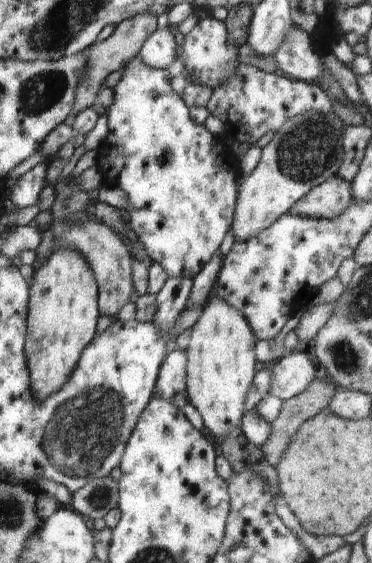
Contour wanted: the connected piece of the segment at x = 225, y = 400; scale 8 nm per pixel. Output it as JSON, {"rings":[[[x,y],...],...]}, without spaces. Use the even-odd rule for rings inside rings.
{"rings":[[[220,297],[208,299],[196,324],[190,328],[190,338],[185,353],[187,358],[185,391],[189,394],[189,403],[198,410],[203,425],[216,437],[226,436],[236,426],[241,426],[244,416],[246,395],[255,377],[257,358],[255,357],[255,334],[244,315]]]}

